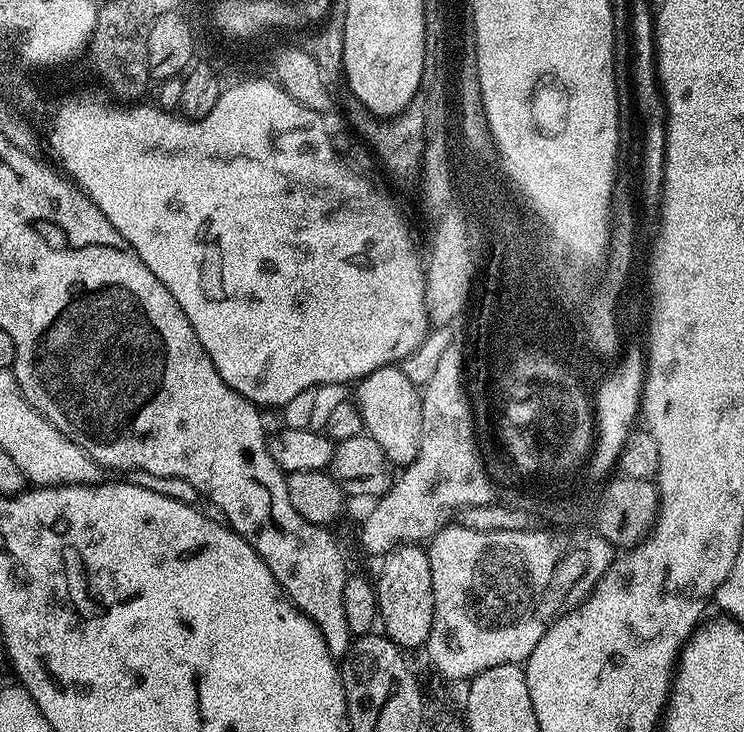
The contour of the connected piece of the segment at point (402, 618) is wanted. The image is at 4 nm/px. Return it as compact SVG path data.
M403 542L384 553L379 562L380 577L375 577L374 583L383 635L401 650L423 649L427 645L430 626L434 622L434 586L430 578L427 551L419 543Z

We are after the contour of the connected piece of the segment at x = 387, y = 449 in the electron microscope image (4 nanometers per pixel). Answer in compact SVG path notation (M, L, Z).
M400 366L379 368L355 385L354 402L363 418L363 431L382 446L389 464L407 466L420 449L424 401L421 389L403 373Z

